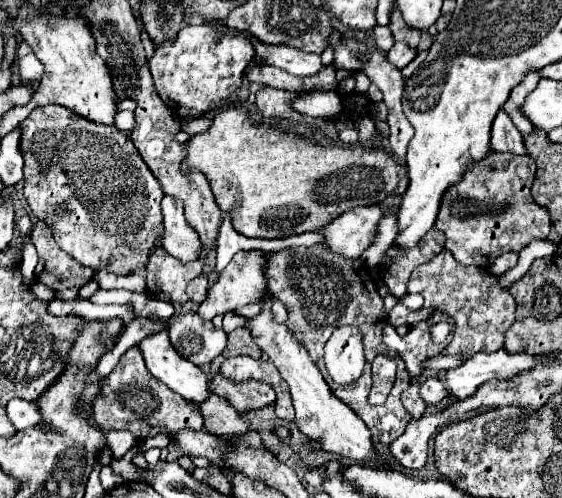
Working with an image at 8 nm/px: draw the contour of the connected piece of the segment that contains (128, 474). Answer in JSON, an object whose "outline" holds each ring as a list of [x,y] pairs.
{"outline":[[[133,447],[122,459],[113,460],[110,467],[115,473],[120,474],[125,482],[142,481],[143,469],[133,463],[133,458],[137,454],[137,447]]]}

